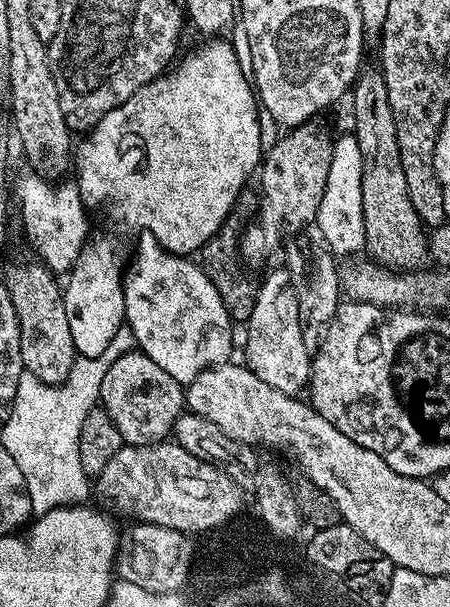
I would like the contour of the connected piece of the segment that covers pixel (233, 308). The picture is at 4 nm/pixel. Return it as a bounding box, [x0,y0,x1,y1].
[198,190,258,322]

